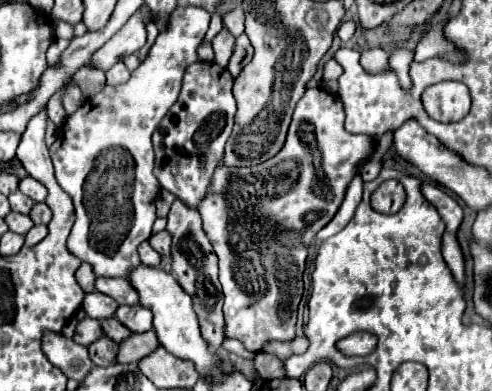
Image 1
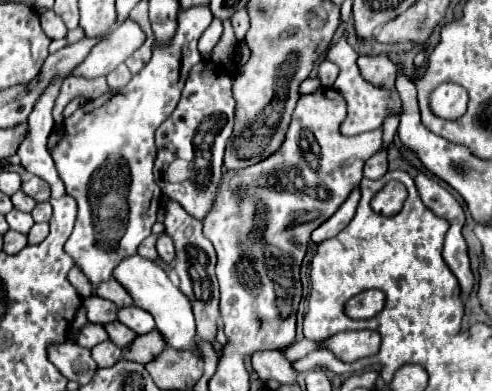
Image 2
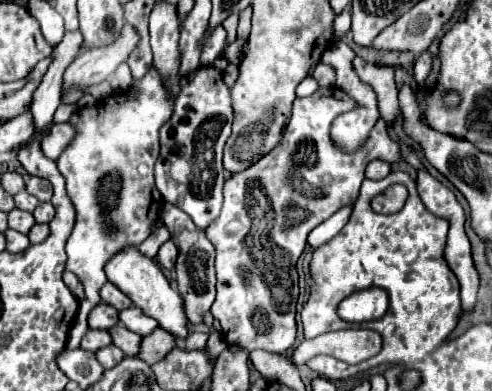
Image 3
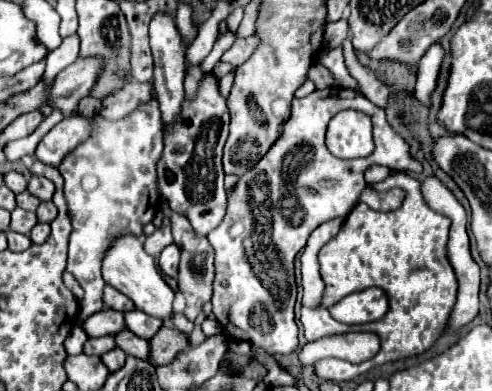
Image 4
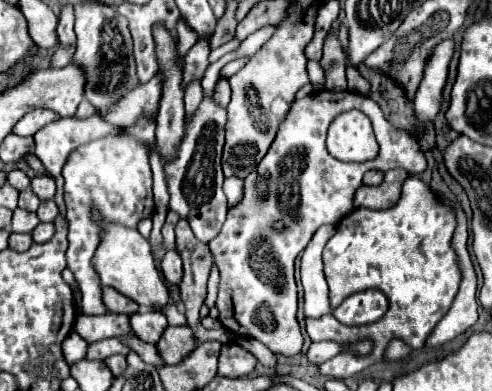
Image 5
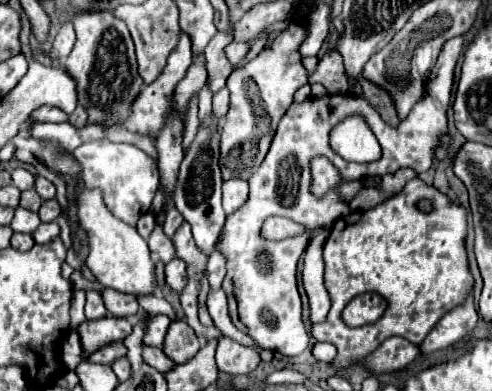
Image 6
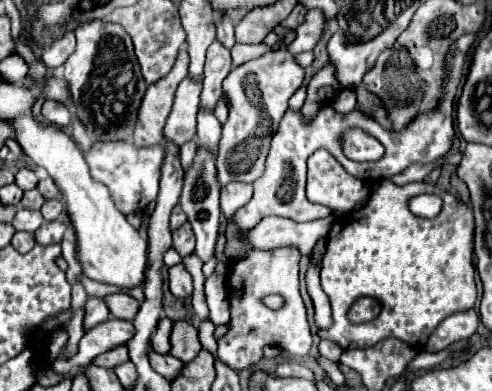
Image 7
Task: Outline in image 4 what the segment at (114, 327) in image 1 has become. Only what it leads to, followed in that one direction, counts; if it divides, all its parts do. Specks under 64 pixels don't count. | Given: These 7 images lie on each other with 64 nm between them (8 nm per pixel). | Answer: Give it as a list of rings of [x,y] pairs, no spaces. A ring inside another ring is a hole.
[[[130,330],[120,332],[120,336],[116,336],[116,344],[118,348],[122,348],[128,356],[136,356],[140,360],[148,360],[150,354],[150,344],[146,340],[140,340],[136,334],[132,334]]]

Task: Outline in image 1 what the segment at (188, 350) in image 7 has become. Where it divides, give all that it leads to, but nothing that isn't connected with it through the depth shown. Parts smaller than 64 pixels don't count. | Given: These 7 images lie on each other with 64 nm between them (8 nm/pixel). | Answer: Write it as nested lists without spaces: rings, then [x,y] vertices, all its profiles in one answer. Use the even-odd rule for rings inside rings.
[[[148,330],[142,334],[132,334],[124,344],[120,344],[120,352],[116,356],[116,362],[138,362],[152,354],[160,346],[156,332]]]

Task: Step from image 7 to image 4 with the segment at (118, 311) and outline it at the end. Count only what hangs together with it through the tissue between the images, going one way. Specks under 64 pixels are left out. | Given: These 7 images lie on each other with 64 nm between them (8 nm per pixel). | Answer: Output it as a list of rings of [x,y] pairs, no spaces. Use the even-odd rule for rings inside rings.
[[[106,286],[104,288],[104,304],[112,310],[120,310],[120,312],[130,312],[134,310],[134,302],[130,298],[126,298],[124,294],[120,294],[116,288]]]

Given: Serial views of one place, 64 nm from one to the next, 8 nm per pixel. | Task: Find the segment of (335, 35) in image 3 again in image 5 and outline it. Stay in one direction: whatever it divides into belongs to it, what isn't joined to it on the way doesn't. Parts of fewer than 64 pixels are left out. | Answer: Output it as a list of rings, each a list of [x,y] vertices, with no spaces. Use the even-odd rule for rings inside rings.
[[[326,36],[324,54],[320,66],[326,76],[326,90],[346,90],[346,62],[344,52],[336,36]]]

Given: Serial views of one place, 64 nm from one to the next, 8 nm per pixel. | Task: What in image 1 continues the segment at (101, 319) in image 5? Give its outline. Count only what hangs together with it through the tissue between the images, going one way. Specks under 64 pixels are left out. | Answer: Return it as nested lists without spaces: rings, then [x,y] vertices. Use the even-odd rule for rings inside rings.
[[[92,292],[84,296],[82,302],[82,310],[86,312],[88,318],[96,318],[96,320],[104,320],[104,318],[112,318],[116,312],[118,304],[116,300],[100,294],[100,292]]]

